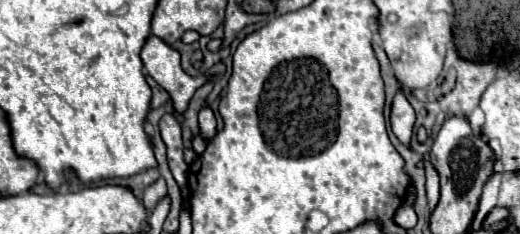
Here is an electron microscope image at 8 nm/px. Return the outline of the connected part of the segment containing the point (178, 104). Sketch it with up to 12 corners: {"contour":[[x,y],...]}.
{"contour":[[156,36],[140,56],[146,72],[172,96],[176,114],[208,80],[188,76],[180,54]]}

